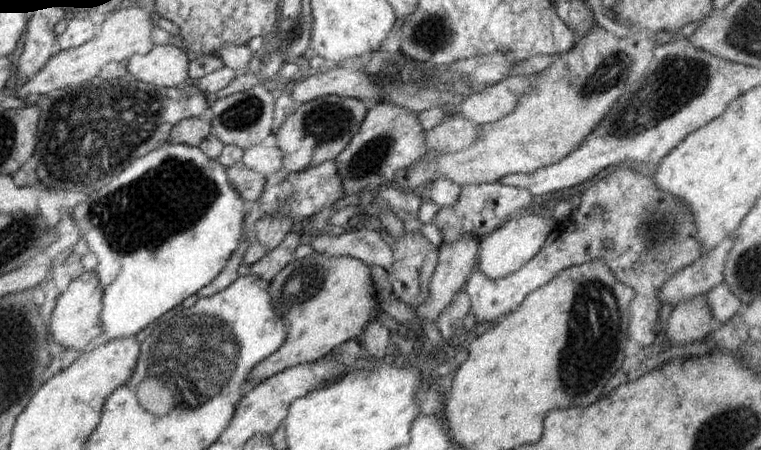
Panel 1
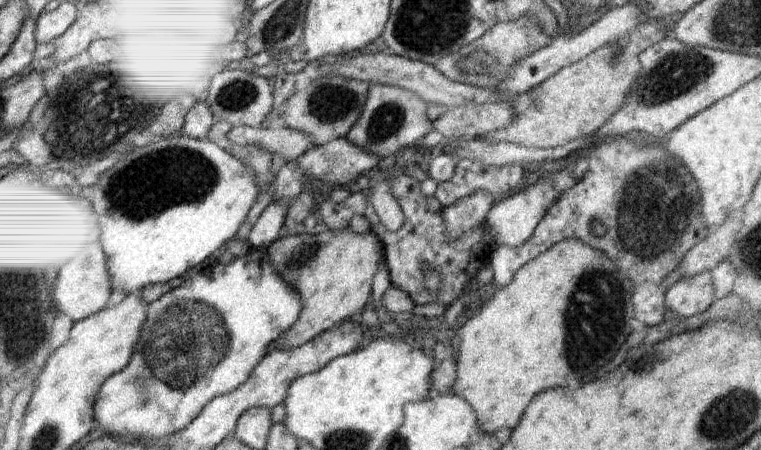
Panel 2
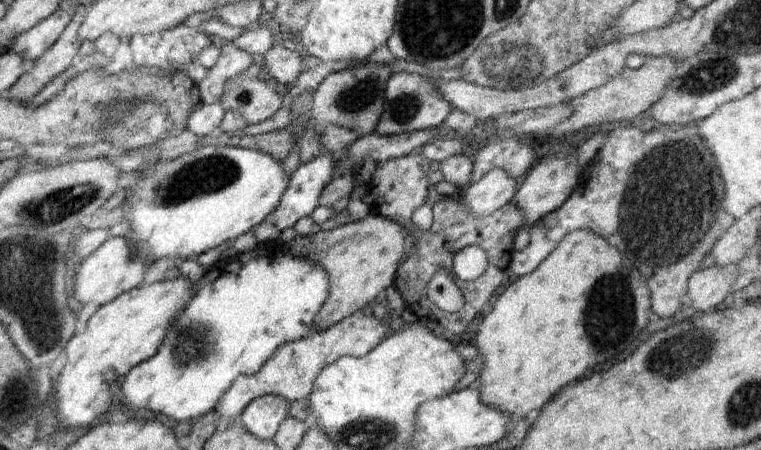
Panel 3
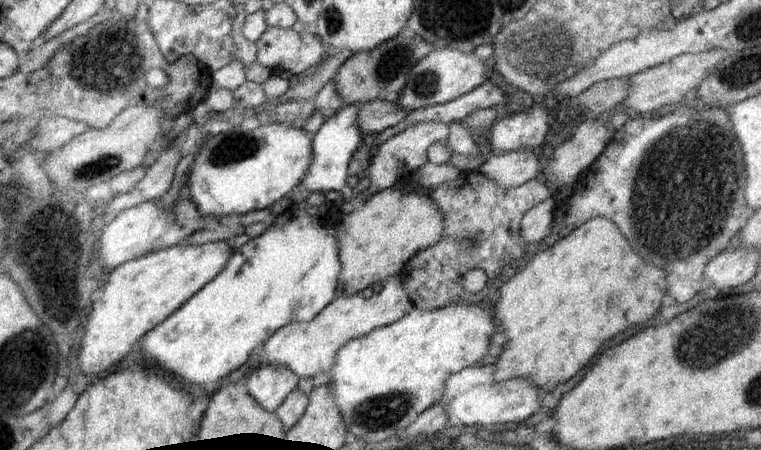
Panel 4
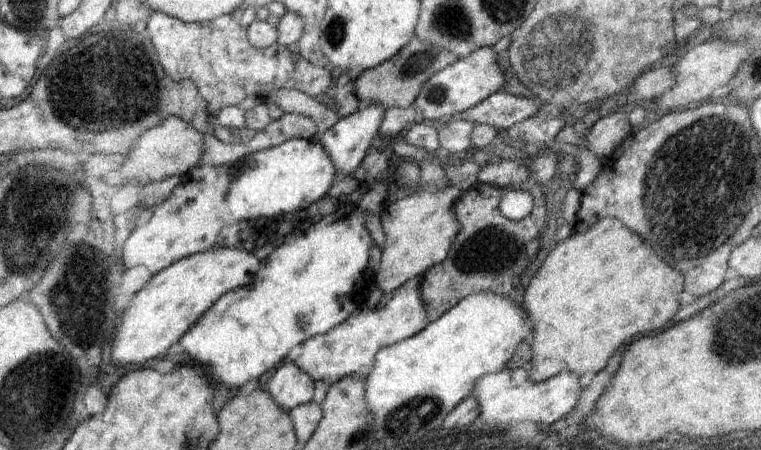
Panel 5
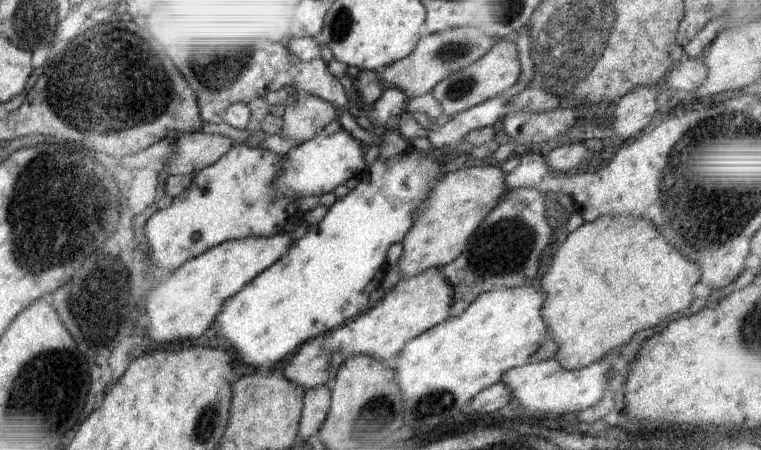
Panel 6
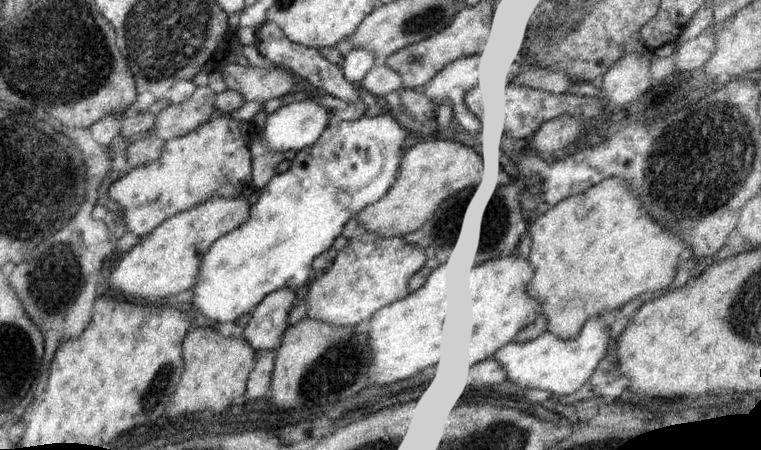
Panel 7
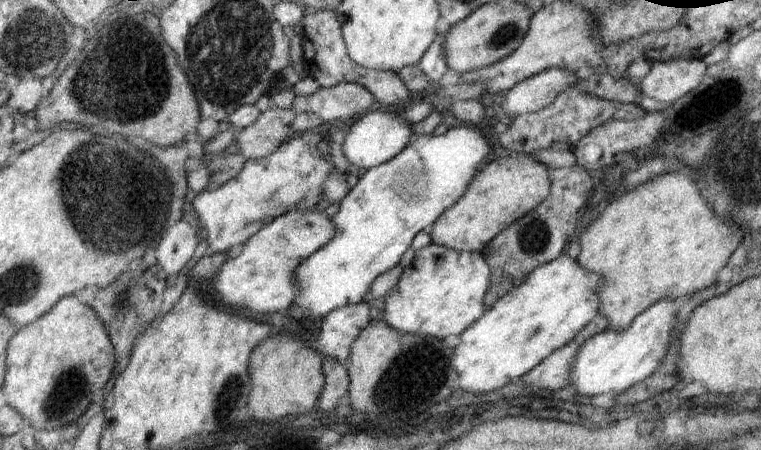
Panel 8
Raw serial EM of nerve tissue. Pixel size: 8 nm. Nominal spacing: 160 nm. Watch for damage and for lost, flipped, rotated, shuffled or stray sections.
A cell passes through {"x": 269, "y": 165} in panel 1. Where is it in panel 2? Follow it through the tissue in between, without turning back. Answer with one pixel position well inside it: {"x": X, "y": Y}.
{"x": 290, "y": 143}

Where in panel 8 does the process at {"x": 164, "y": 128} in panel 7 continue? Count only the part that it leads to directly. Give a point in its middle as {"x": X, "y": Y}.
{"x": 272, "y": 129}

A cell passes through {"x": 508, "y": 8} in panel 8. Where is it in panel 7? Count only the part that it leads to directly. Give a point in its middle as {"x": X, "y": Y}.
{"x": 411, "y": 20}

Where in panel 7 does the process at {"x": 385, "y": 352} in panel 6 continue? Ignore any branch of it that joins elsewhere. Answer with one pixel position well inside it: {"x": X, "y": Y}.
{"x": 373, "y": 272}

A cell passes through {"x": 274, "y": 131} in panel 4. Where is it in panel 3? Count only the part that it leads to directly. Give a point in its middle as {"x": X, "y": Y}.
{"x": 181, "y": 209}

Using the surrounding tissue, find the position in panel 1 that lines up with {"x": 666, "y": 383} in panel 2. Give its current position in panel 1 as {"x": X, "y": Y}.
{"x": 683, "y": 396}

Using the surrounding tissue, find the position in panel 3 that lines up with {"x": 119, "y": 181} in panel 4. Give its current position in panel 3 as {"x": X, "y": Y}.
{"x": 118, "y": 205}

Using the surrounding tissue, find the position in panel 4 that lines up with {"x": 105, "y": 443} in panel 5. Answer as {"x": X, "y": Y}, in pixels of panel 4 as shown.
{"x": 98, "y": 418}

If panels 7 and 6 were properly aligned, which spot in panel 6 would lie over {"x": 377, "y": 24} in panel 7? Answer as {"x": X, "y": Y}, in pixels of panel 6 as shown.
{"x": 435, "y": 47}

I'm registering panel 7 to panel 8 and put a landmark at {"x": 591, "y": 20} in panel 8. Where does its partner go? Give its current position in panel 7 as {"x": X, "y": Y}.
{"x": 563, "y": 8}

